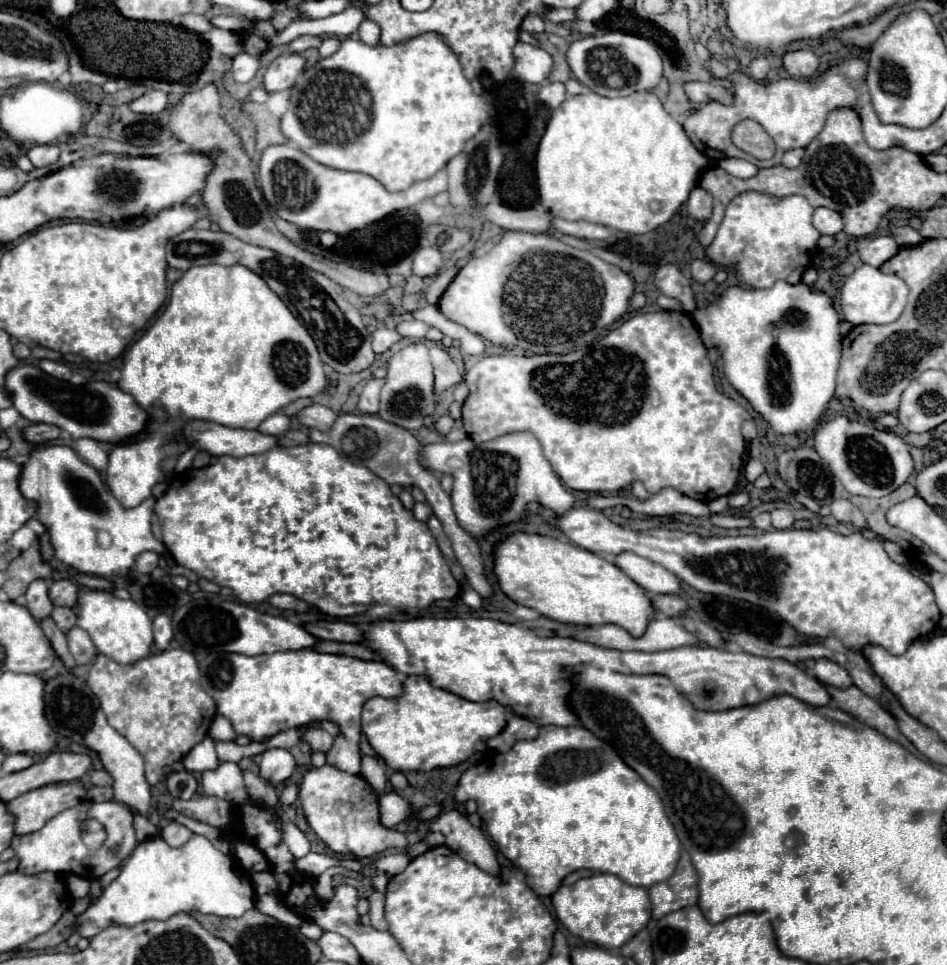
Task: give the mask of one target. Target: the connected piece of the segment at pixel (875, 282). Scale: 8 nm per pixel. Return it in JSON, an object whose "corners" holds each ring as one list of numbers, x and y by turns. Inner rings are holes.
{"corners":[[863,264,857,268,841,288,841,312,843,318,849,320,853,326,859,324,891,324,895,322,905,304,907,304,907,284,893,274,883,274,879,268]]}

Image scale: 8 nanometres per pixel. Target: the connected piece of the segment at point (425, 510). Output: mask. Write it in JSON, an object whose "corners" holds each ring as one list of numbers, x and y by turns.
{"corners":[[417,502,417,504,413,506,413,514,415,514,415,518,419,518,421,522,427,522,427,520,431,518,431,514,433,514,433,508,429,506,429,502]]}

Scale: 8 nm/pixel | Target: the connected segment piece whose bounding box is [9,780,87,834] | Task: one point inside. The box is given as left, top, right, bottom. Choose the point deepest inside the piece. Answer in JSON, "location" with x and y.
{"location":[32,809]}

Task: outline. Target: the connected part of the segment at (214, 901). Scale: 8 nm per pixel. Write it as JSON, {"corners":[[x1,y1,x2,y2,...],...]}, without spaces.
{"corners":[[195,834,181,848,171,848,167,846,167,842,159,838,149,838,141,842,133,850,133,854,123,862,121,874,103,890,99,900,77,916,73,930,79,932,81,938,93,938,97,932,101,932,105,926,111,924,133,926,145,920,167,920,177,912,201,912,201,914,239,918,253,906,255,906,255,888,251,882,251,874,241,866,241,876,239,876,239,860,235,856,221,854,205,836]]}

